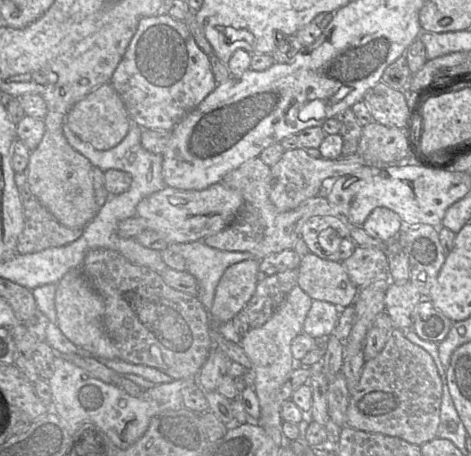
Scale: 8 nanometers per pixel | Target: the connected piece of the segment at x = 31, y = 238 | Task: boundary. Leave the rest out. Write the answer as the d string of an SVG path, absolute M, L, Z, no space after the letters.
M27 181L18 190L24 212L24 227L17 241L17 253L30 254L60 247L82 235L83 228L69 228L60 224L33 195Z

